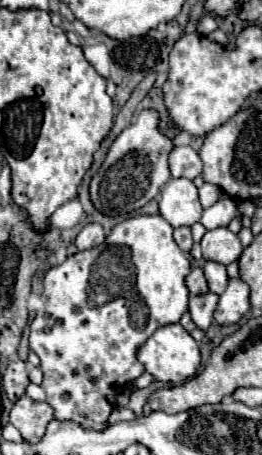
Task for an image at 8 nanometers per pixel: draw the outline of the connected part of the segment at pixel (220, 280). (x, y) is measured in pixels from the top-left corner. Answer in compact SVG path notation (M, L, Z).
M205 261L205 277L207 277L207 283L209 283L209 291L211 293L217 293L221 295L229 283L229 277L227 277L227 271L225 271L225 265L217 263L217 261Z

